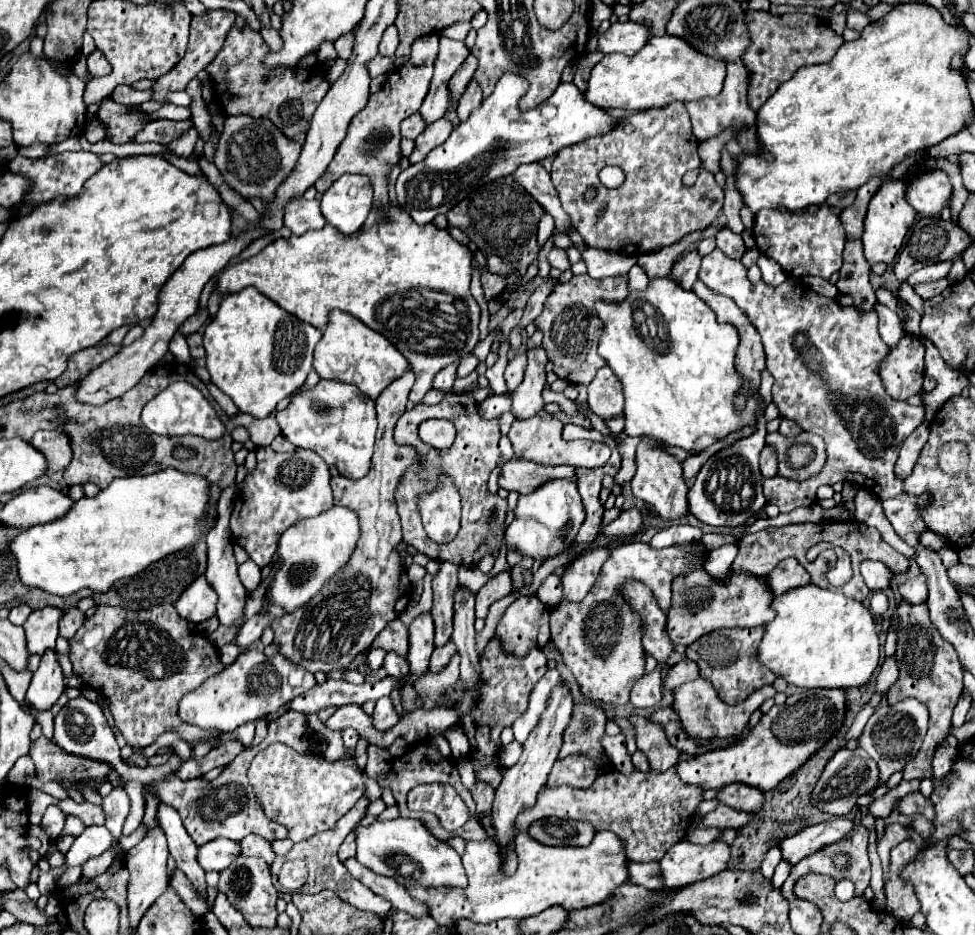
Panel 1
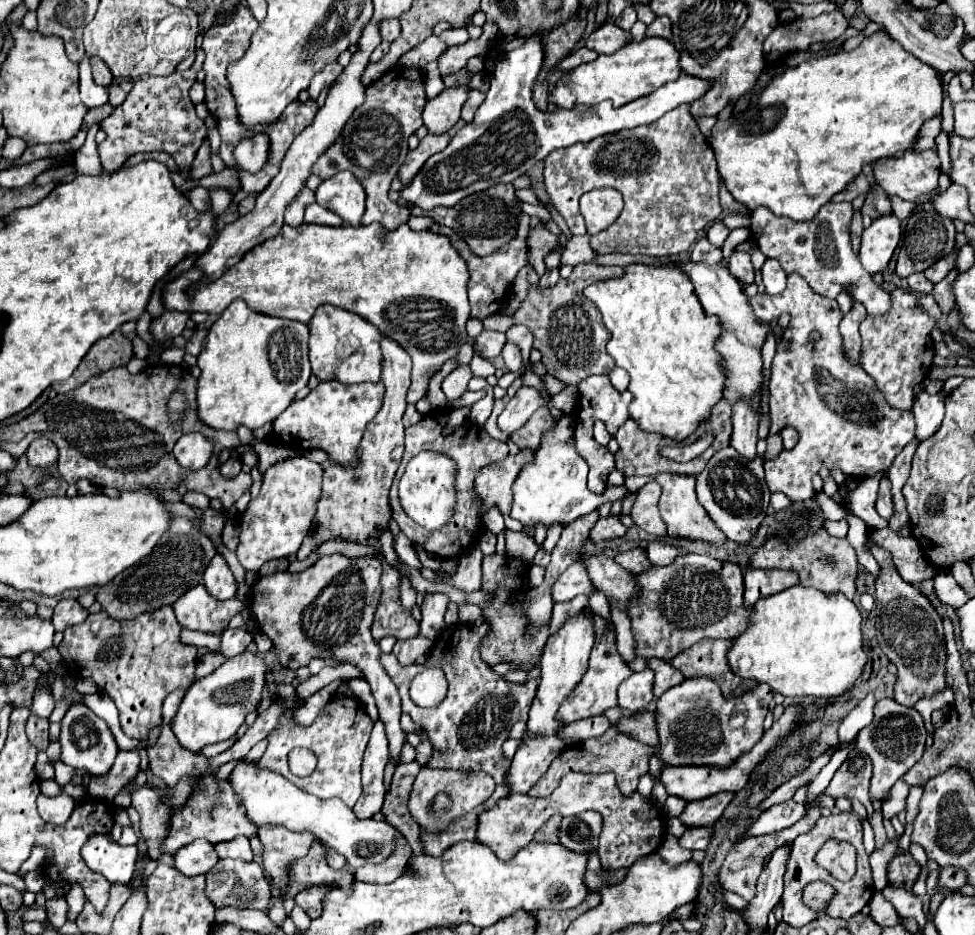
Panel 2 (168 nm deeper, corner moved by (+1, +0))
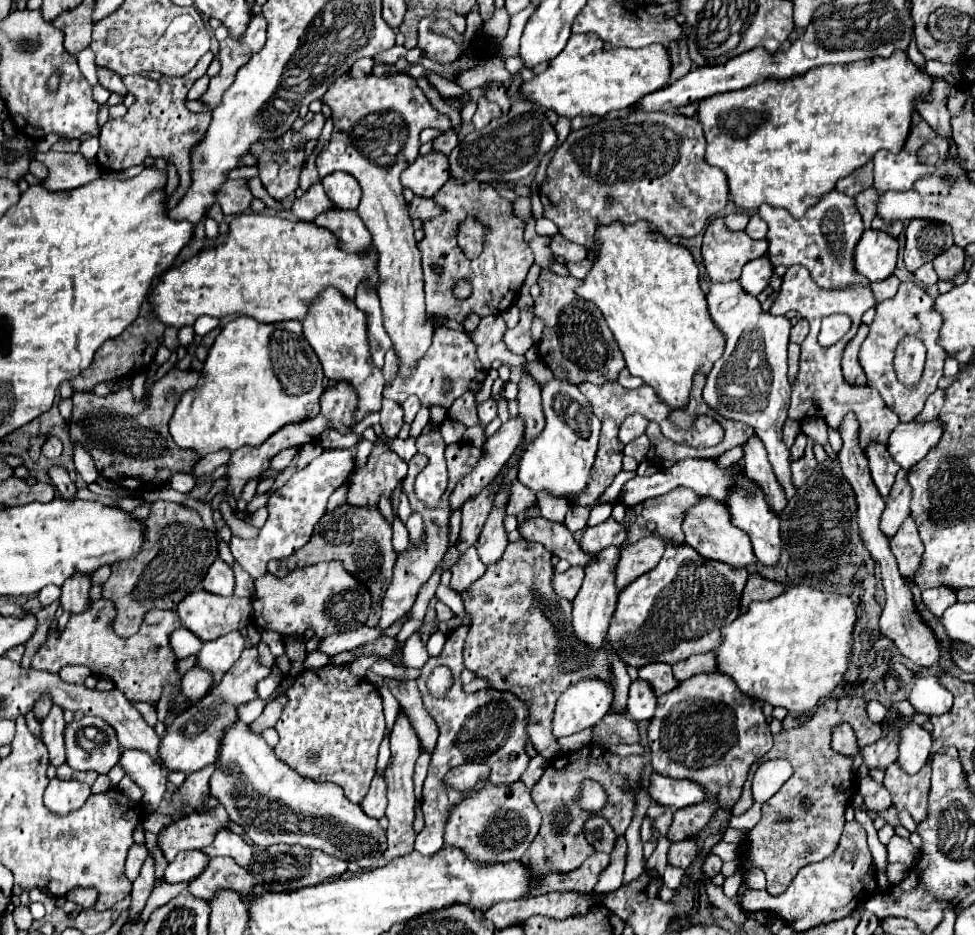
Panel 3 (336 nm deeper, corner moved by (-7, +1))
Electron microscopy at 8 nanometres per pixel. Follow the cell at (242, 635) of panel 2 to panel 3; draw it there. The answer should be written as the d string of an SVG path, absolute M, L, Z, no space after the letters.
M230 632L214 642L206 642L196 654L196 668L210 674L224 674L240 658L244 650L244 636L240 632Z

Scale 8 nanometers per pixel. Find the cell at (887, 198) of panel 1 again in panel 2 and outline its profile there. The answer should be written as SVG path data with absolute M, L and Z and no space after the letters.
M894 213L878 217L862 233L862 243L858 251L862 267L870 275L880 273L892 259L898 241L900 241L900 219Z

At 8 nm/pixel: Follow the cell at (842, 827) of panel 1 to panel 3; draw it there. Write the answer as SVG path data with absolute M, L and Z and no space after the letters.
M910 724L910 726L900 728L900 756L898 756L898 762L902 764L902 768L910 774L918 772L928 760L930 744L932 744L932 738L922 726Z

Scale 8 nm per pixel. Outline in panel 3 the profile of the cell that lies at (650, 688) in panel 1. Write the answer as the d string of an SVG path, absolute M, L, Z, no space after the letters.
M634 680L630 686L630 696L628 696L628 716L638 722L638 720L650 720L656 710L656 696L650 692L648 684L642 684L640 680Z

